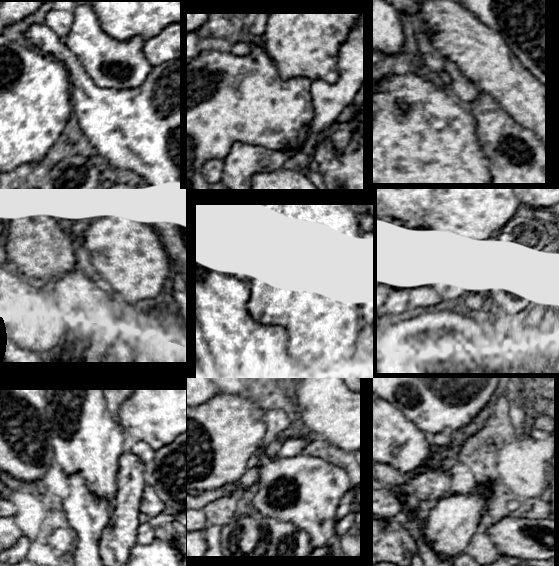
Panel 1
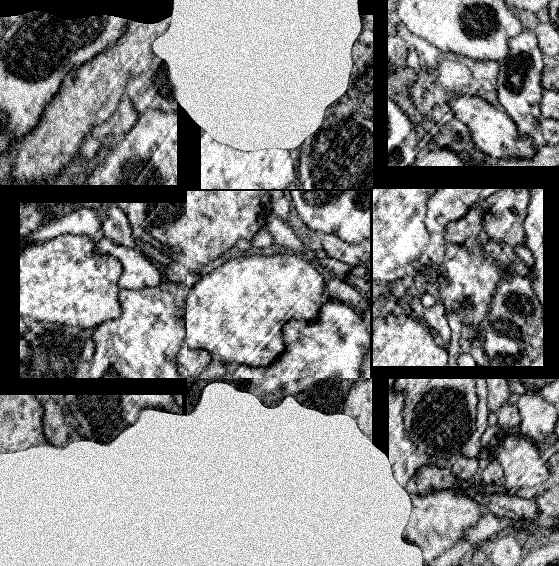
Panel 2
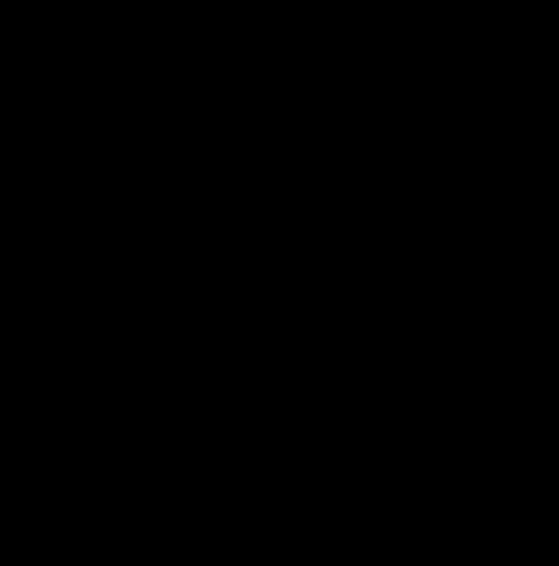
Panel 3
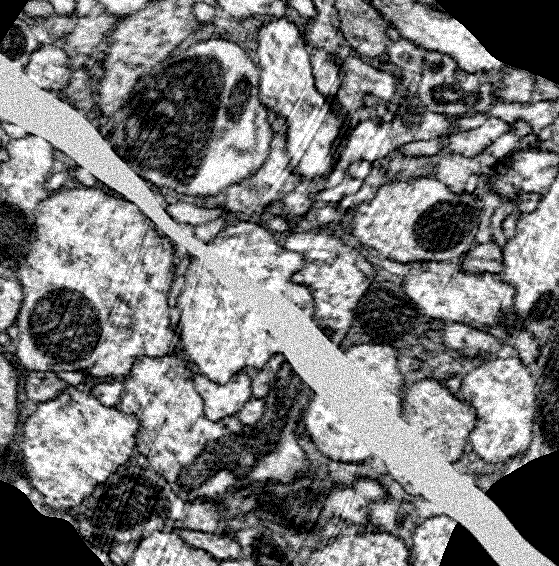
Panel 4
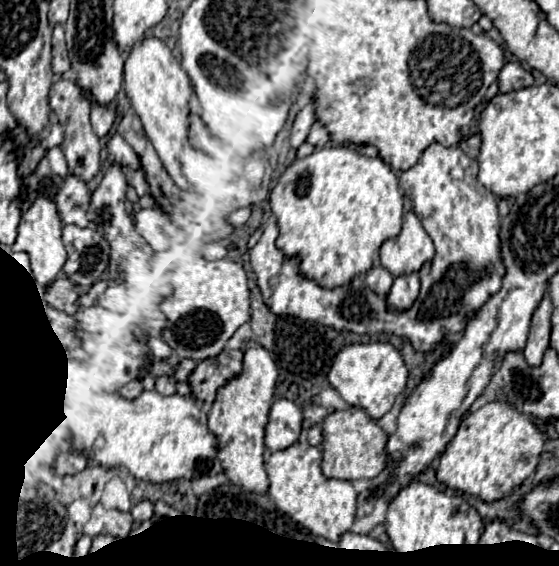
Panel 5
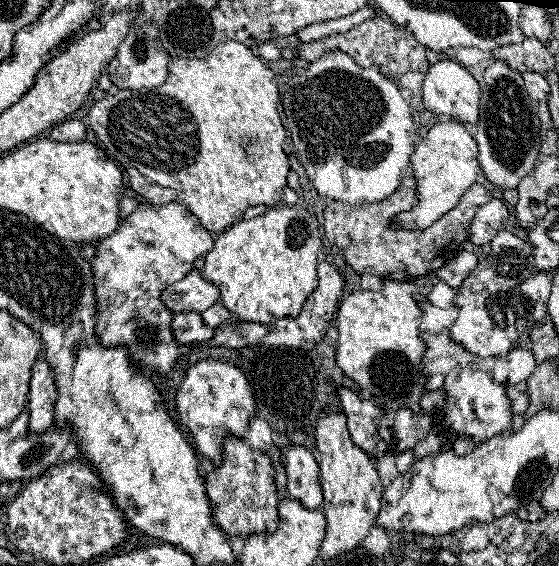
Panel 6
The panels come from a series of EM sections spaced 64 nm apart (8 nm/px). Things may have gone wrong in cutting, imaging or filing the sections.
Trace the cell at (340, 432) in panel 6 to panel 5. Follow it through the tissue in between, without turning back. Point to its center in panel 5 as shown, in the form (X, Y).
(240, 412)

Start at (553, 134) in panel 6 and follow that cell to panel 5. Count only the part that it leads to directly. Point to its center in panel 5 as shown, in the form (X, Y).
(60, 63)

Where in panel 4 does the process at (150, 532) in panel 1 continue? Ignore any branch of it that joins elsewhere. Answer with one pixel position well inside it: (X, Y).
(527, 203)

